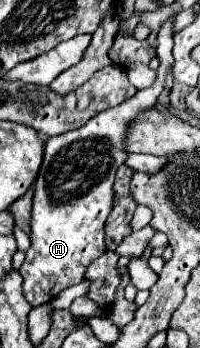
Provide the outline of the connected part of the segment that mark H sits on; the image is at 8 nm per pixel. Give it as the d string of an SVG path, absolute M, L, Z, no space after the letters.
M173 16L165 20L159 28L157 34L157 58L159 58L159 68L157 68L157 78L153 86L139 90L133 98L129 98L125 104L109 108L97 116L93 116L85 126L65 132L61 136L51 136L45 142L45 154L43 154L43 164L39 168L37 180L35 180L35 196L33 196L33 212L31 212L31 246L27 250L25 262L21 264L21 276L23 276L23 292L25 298L31 306L41 306L49 304L53 298L57 298L57 292L83 282L83 274L93 262L93 258L99 258L105 252L105 218L109 216L109 206L113 206L113 178L117 168L125 162L127 152L123 150L123 140L125 140L125 130L129 122L141 112L147 110L157 102L157 96L165 88L165 76L173 68Z

